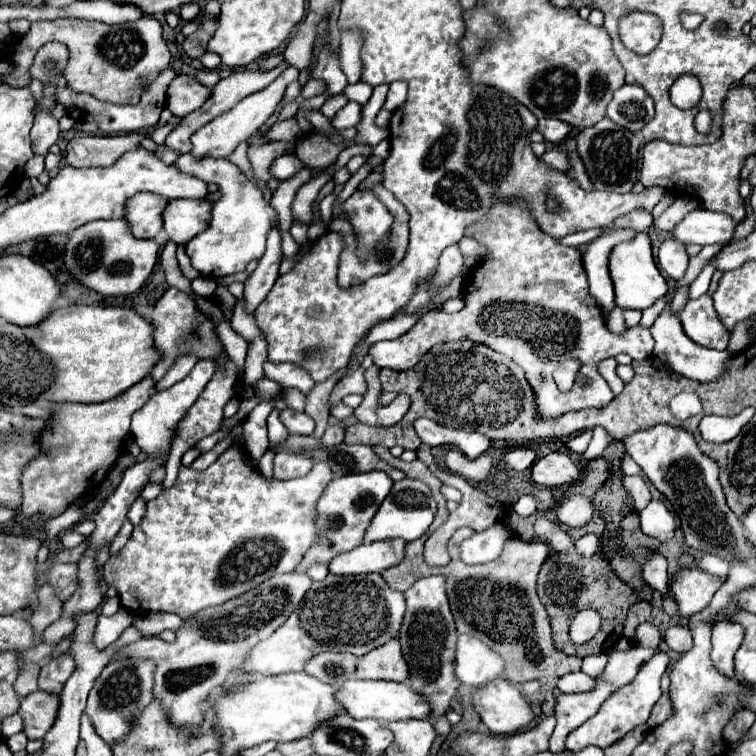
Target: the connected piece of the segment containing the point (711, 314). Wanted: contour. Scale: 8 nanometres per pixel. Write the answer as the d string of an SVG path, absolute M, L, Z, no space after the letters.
M702 295L686 303L684 311L678 315L684 327L684 333L698 345L708 349L726 349L730 331L718 319L718 313L712 305L710 295Z

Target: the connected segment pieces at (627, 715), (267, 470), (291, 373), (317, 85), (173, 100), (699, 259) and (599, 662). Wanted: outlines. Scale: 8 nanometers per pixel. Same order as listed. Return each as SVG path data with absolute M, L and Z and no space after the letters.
M656 653L644 667L642 671L636 675L636 679L630 685L624 685L622 689L614 691L598 709L598 713L594 717L590 717L590 721L582 723L578 729L574 729L574 733L570 733L570 737L566 739L566 749L570 751L580 751L586 745L596 745L596 747L610 747L616 741L620 741L628 731L632 731L638 725L644 725L650 717L650 711L662 695L661 678L666 669L668 669L670 657L668 653Z
M266 451L266 453L264 453L264 457L260 459L260 465L258 465L258 469L260 469L262 477L264 477L264 479L268 479L268 481L272 481L272 479L274 479L274 477L272 477L272 459L274 459L274 455L270 455L270 451Z
M266 363L264 365L264 371L266 371L266 377L276 381L283 389L297 388L302 393L308 394L315 382L310 375L300 367L294 367L294 365L286 365L286 363Z
M308 79L308 83L302 87L302 97L304 99L310 99L314 95L322 95L326 89L326 85L322 81L316 81L316 79Z
M178 75L168 87L166 107L182 119L194 109L200 109L206 103L206 97L210 97L210 93L212 91L198 83L192 75Z
M708 245L708 247L702 247L702 251L696 255L696 257L690 257L690 265L688 265L688 271L686 275L682 277L682 281L677 281L676 289L682 287L682 285L690 285L698 273L702 271L702 267L710 261L710 255L716 255L722 247L720 245Z
M602 653L602 655L590 655L584 659L582 663L582 671L590 677L602 677L604 673L604 667L608 663L608 653Z

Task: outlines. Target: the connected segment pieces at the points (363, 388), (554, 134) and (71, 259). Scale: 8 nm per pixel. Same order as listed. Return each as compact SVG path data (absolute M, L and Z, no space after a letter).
M354 365L348 369L348 373L336 383L336 387L332 389L330 395L330 403L340 401L342 397L350 394L364 395L367 391L367 384L364 381L364 367L362 365Z
M538 119L536 129L544 135L544 141L556 143L556 145L560 145L572 131L572 127L568 123L558 121L558 119Z
M126 219L90 221L70 233L64 253L64 265L86 287L100 295L130 295L136 293L154 271L160 245L152 239L136 239L130 233Z

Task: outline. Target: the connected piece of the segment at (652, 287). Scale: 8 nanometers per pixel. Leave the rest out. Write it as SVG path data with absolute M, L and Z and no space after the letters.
M638 233L632 241L616 245L610 255L610 277L614 281L616 291L616 305L620 309L648 309L656 299L664 297L668 293L666 279L660 275L654 257L650 239L646 233Z

